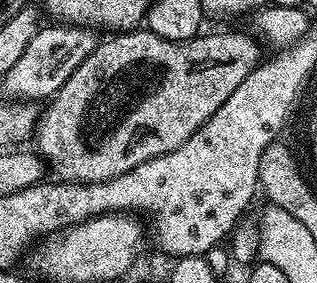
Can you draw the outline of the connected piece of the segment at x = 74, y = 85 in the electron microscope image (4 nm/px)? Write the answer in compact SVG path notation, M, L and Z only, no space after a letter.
M132 29L112 34L104 43L102 40L81 61L69 81L51 96L47 111L45 107L39 116L33 143L50 174L52 171L55 174L52 176L64 183L100 183L121 177L121 173L129 173L129 169L137 169L137 165L169 153L177 145L185 145L261 62L260 44L254 38L251 40L239 31L207 34L200 33L185 41L169 41L146 29Z

